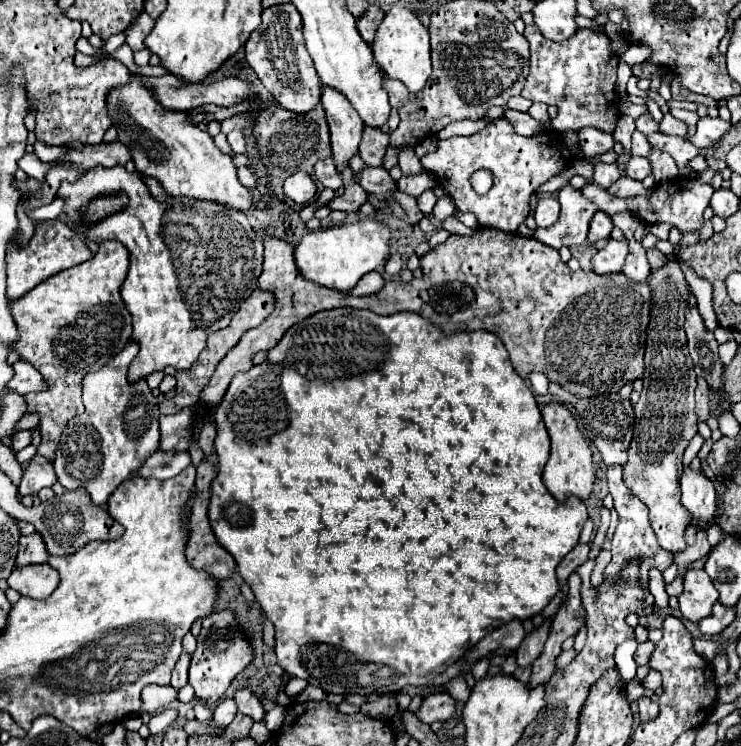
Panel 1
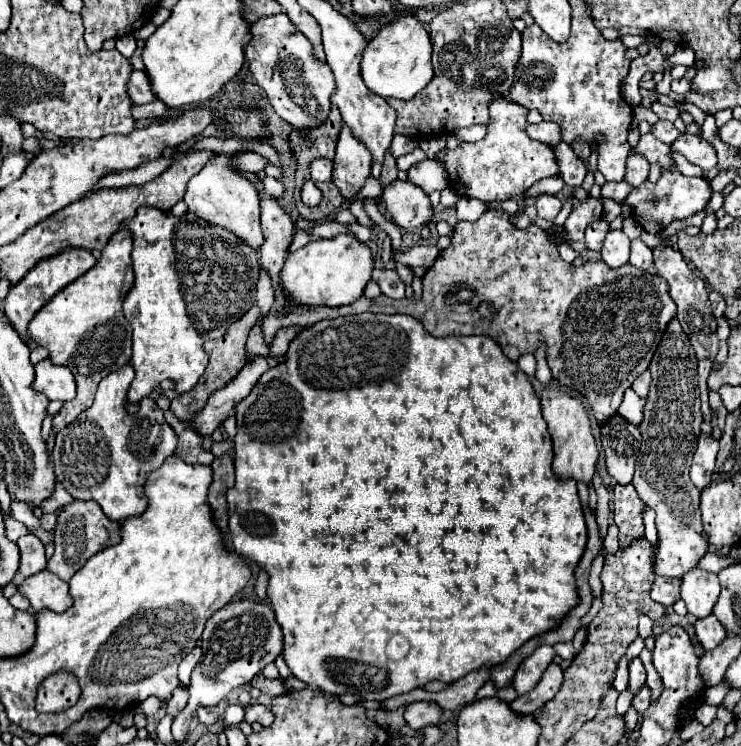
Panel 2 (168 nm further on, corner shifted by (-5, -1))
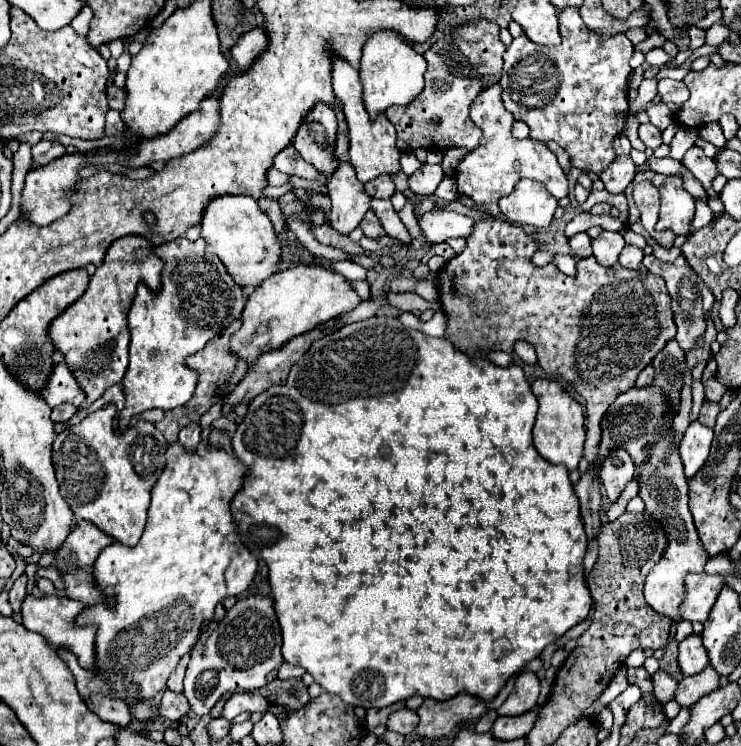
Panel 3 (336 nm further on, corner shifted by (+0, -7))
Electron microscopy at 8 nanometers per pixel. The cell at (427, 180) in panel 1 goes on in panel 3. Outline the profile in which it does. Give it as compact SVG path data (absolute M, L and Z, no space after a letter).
M426 163L426 165L422 165L422 169L418 169L416 173L412 173L408 177L408 183L410 183L412 193L416 193L420 197L430 197L430 195L434 195L442 177L444 177L444 171L440 165Z

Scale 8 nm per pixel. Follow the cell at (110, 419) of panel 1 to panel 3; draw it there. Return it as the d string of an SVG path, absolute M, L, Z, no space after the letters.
M112 403L84 417L78 425L56 435L52 463L60 493L80 519L92 521L100 531L124 545L136 545L144 533L150 489L164 469L166 439L154 423L140 419L124 433L112 429L116 407Z

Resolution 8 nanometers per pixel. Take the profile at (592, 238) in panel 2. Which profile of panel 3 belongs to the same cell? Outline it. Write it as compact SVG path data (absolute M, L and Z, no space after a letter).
M578 233L570 239L570 247L574 249L574 253L578 257L590 257L592 255L592 239L588 237L588 233Z

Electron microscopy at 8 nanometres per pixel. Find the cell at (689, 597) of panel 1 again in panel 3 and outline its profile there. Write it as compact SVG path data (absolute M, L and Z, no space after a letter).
M694 573L686 577L686 595L680 605L680 615L686 621L700 621L708 619L708 613L724 585L722 575L708 575L708 573Z

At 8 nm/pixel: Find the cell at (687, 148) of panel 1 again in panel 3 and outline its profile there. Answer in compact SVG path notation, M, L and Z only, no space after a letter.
M692 145L692 147L686 151L682 163L684 163L686 169L692 171L692 175L706 187L706 191L708 191L708 195L710 195L710 193L712 193L712 179L718 175L718 171L716 171L714 161L704 155L702 147Z

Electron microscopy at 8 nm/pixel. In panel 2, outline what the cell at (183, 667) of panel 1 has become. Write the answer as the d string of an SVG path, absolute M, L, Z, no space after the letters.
M179 685L177 691L173 693L173 697L171 697L169 703L167 703L167 715L177 717L177 715L185 709L185 705L187 705L187 689Z

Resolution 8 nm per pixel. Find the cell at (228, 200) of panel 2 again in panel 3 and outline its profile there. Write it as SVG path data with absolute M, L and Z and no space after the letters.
M222 195L210 199L202 211L200 229L208 243L206 253L218 255L238 285L258 287L266 277L278 271L280 241L272 229L270 219L260 211L254 197Z

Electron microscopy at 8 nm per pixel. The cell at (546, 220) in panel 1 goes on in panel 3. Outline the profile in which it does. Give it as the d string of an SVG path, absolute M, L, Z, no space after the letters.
M522 179L514 187L514 193L498 201L500 211L512 223L546 227L554 219L558 201L546 193L546 187L538 181Z

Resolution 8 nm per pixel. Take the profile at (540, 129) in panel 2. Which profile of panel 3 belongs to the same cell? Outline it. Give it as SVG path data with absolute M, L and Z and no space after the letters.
M546 141L546 147L558 157L558 163L560 163L560 167L568 173L570 171L570 161L568 161L568 153L558 145L558 143L554 143L554 141Z

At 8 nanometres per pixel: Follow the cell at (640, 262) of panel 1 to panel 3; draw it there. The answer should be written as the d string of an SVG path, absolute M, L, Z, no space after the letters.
M626 245L620 253L620 265L626 269L640 269L642 259L644 259L644 251L634 245Z

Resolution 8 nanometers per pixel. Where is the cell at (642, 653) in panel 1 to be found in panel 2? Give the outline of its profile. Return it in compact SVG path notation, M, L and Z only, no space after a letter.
M633 659L633 663L629 663L629 689L633 695L637 695L637 691L645 685L645 667L641 663L641 659Z

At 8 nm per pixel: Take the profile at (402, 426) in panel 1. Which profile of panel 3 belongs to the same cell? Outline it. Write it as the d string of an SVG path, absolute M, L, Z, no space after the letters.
M370 317L352 325L346 325L326 337L320 337L318 341L314 341L314 345L294 363L294 367L290 369L290 377L286 383L282 385L272 385L270 389L266 389L264 393L260 393L254 401L250 401L246 415L242 417L238 429L232 435L232 447L236 457L248 467L248 475L244 479L242 489L236 493L236 497L230 503L234 521L238 525L238 535L244 541L244 545L260 559L266 561L266 565L270 567L270 575L268 575L268 583L272 587L272 599L274 599L274 609L276 609L276 617L282 629L282 657L286 663L290 665L298 665L304 667L306 673L310 673L314 677L314 681L328 693L334 693L338 697L342 697L342 701L350 703L350 705L362 705L366 709L370 707L388 707L400 699L408 699L412 695L422 695L422 697L432 697L436 701L446 701L462 691L474 693L480 699L492 699L498 695L498 691L506 685L506 681L518 673L528 661L536 659L542 649L552 643L554 639L562 637L570 627L578 625L580 621L584 621L592 609L592 597L590 591L586 587L584 581L584 567L582 567L582 559L586 553L586 533L582 527L582 519L580 519L580 503L578 497L574 495L572 483L568 479L568 469L562 465L552 465L548 463L534 447L532 443L532 425L536 419L536 397L530 391L530 385L522 373L522 369L518 365L510 365L510 367L498 367L494 363L490 363L488 359L482 361L482 357L468 357L466 353L462 353L460 349L456 349L448 339L442 337L430 337L424 335L420 331L412 331L412 329L404 329L402 323L394 317Z

